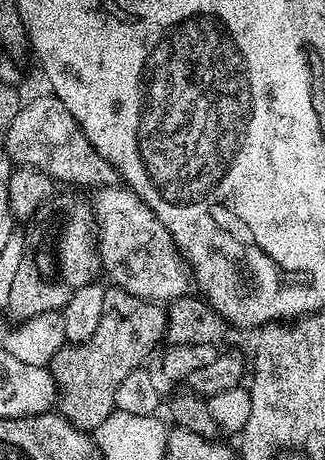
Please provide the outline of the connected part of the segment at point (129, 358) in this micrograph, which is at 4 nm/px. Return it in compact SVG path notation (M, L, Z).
M112 285L105 290L104 308L102 309L102 321L98 321L98 329L85 343L73 343L65 345L60 352L52 358L50 370L56 379L58 396L58 411L72 422L80 431L95 432L106 417L110 417L116 410L114 393L118 393L118 385L134 369L144 367L144 358L155 349L159 348L167 327L167 314L165 308L159 302L151 299L139 299L122 288Z

